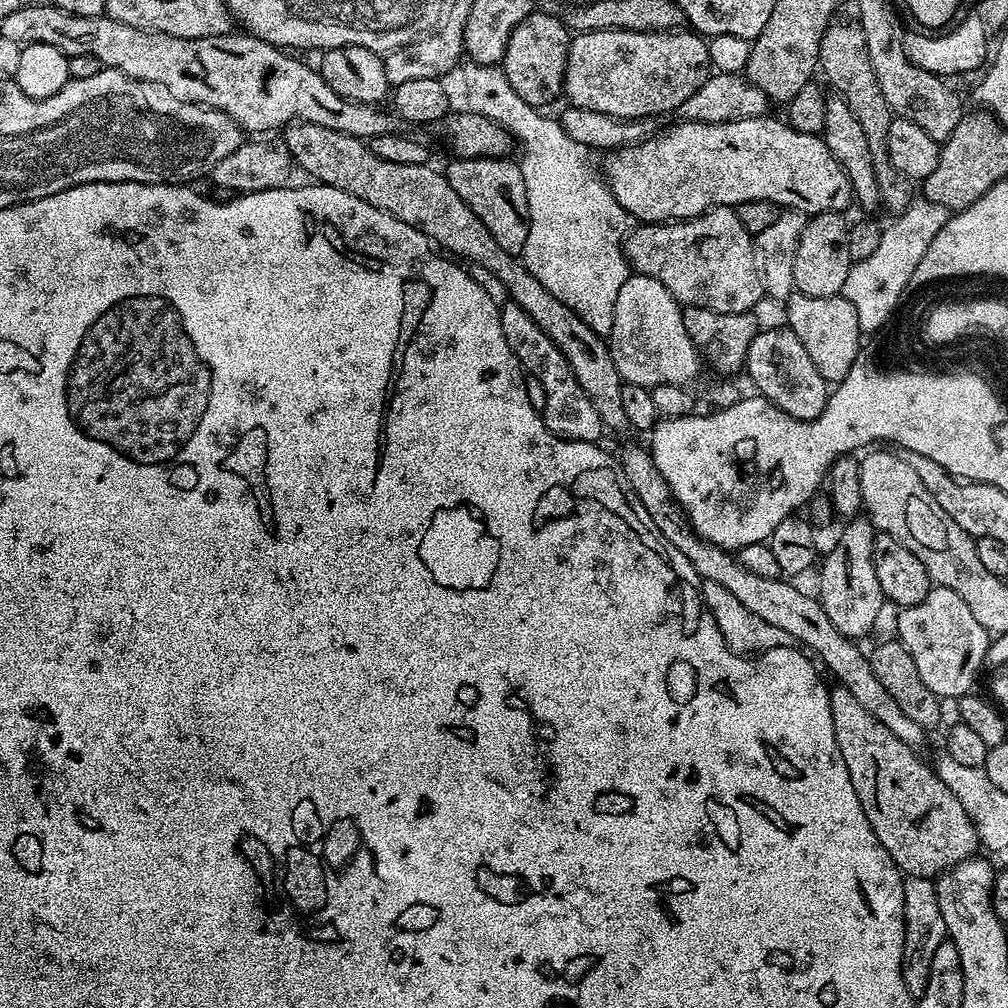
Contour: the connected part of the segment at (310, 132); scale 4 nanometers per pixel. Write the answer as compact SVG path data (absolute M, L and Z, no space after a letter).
M301 120L287 125L282 135L284 135L282 143L288 147L293 161L299 167L301 164L312 175L309 177L313 181L341 188L343 192L348 192L354 198L364 200L370 206L414 226L414 230L428 237L433 245L439 246L445 253L453 252L456 256L469 256L472 264L490 269L502 282L507 297L513 303L522 306L526 314L530 314L530 318L542 330L542 334L546 334L546 338L550 338L550 342L554 342L554 346L562 350L570 370L574 370L574 378L578 378L578 386L582 386L590 402L594 402L594 410L598 410L598 418L604 423L605 429L610 433L625 431L628 428L626 413L622 406L622 381L618 370L615 369L614 358L611 357L611 350L605 337L598 335L586 322L582 322L579 314L570 310L570 306L566 306L558 298L554 298L554 294L550 294L550 290L546 290L546 286L542 286L542 282L538 282L538 278L534 278L534 274L530 274L517 257L511 256L506 250L502 250L502 246L498 246L498 242L494 242L494 234L490 234L490 230L482 226L478 214L474 214L474 210L470 210L470 206L466 206L466 202L458 198L454 186L450 186L447 175L441 169L439 172L438 169L432 168L431 163L403 164L394 158L388 157L387 160L384 156L375 156L359 136L342 134L338 130L330 130L326 126Z

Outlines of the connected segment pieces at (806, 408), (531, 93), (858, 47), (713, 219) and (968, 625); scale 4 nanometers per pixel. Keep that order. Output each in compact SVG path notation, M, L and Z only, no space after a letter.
M781 326L781 328L768 328L757 331L756 337L750 342L750 350L748 351L748 359L746 361L746 373L750 379L756 383L755 391L759 395L764 396L770 402L774 402L774 406L778 406L786 414L790 414L796 420L814 420L822 414L822 410L826 406L830 395L830 384L822 378L822 374L818 374L818 366L814 366L814 362L810 358L810 354L806 354L806 346L802 346L802 342L798 342L798 334L794 334L791 328Z
M533 10L510 34L504 51L502 67L514 94L533 106L545 106L564 87L564 71L568 61L568 42L570 29L559 15L551 16L548 12Z
M829 23L822 34L820 42L819 71L833 84L835 91L850 106L850 114L858 118L862 131L866 133L866 146L870 146L870 158L874 166L874 174L878 182L881 205L889 208L892 214L899 214L908 209L914 199L913 185L907 176L902 175L890 162L888 153L888 131L894 119L892 107L882 94L882 86L878 86L878 78L874 74L874 66L870 64L870 50L866 50L866 34L859 23Z
M717 206L709 208L700 216L691 216L689 220L644 222L636 227L625 235L622 245L631 271L662 282L662 286L666 286L666 290L670 290L672 297L679 300L681 305L709 308L722 314L751 313L752 307L759 302L760 296L762 297L762 281L758 271L754 238L746 230L746 226L738 222L735 207Z
M934 586L922 602L900 608L898 614L895 635L914 658L914 666L918 666L922 682L926 682L938 697L969 695L973 691L976 671L985 667L990 643L989 632L980 625L978 618L974 618L970 606L966 606L954 590Z

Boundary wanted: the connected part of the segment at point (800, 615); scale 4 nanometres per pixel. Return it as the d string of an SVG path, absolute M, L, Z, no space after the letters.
M636 444L626 445L620 456L620 466L621 475L624 474L630 482L643 506L641 509L653 529L687 558L694 566L699 579L725 587L730 594L738 598L738 602L742 602L742 606L746 606L746 610L750 610L750 614L758 614L762 622L770 622L770 626L778 626L778 630L786 630L786 634L790 634L797 645L805 649L813 648L820 655L819 663L821 665L824 663L840 679L839 687L850 690L850 694L854 694L854 702L858 702L862 710L878 718L878 722L882 722L882 726L886 726L886 730L890 730L890 734L894 734L898 742L906 742L906 746L917 750L923 749L926 729L918 726L914 718L902 714L902 706L898 706L898 702L890 698L886 686L878 682L872 669L872 661L866 652L856 645L859 643L853 637L844 636L838 630L838 626L830 622L830 614L826 614L826 610L820 605L815 595L807 596L798 587L792 585L795 583L784 578L759 577L758 574L753 574L742 567L727 549L707 544L705 540L697 536L689 525L684 524L680 509L674 505L672 492L658 473L657 467L653 464L652 455L645 447L643 449Z

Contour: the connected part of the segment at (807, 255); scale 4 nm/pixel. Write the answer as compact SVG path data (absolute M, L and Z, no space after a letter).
M817 212L805 223L798 250L794 254L794 282L796 291L803 296L810 298L830 298L843 293L846 274L854 261L850 258L850 246L848 245L849 221L844 221L845 217L838 212Z

